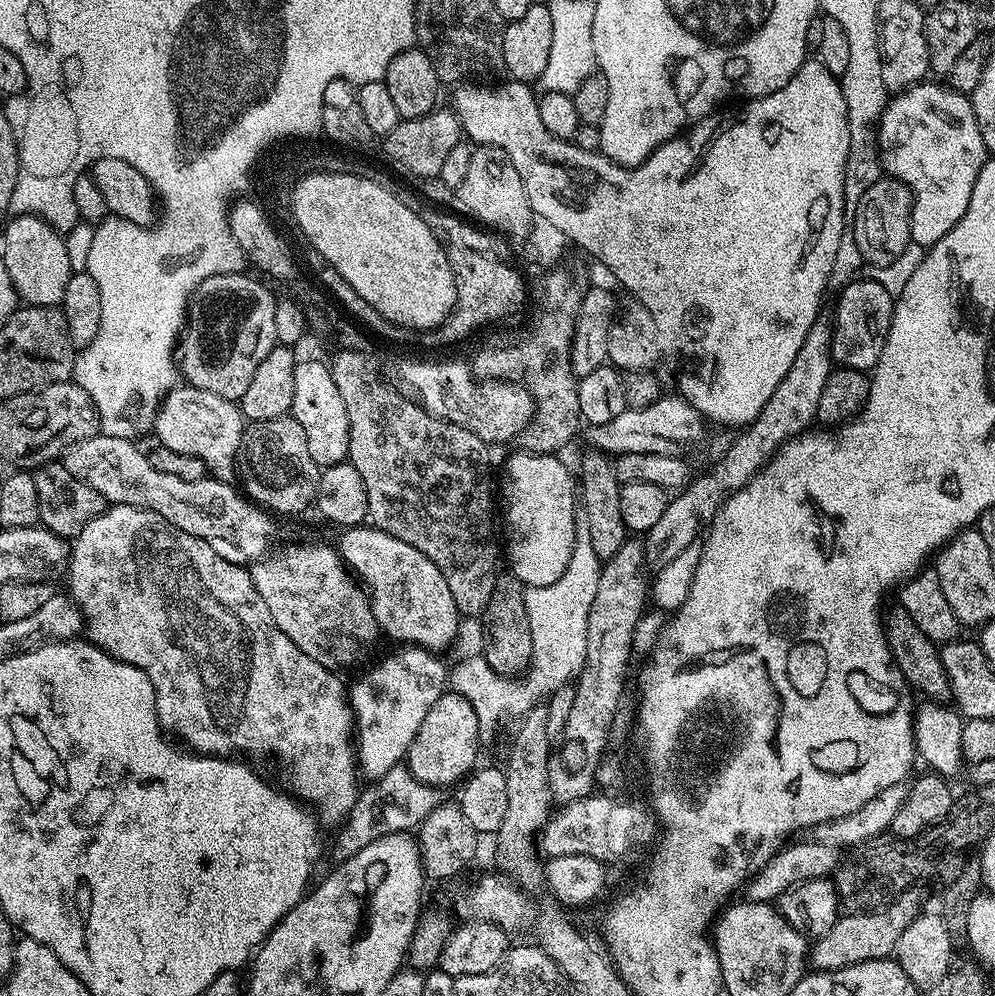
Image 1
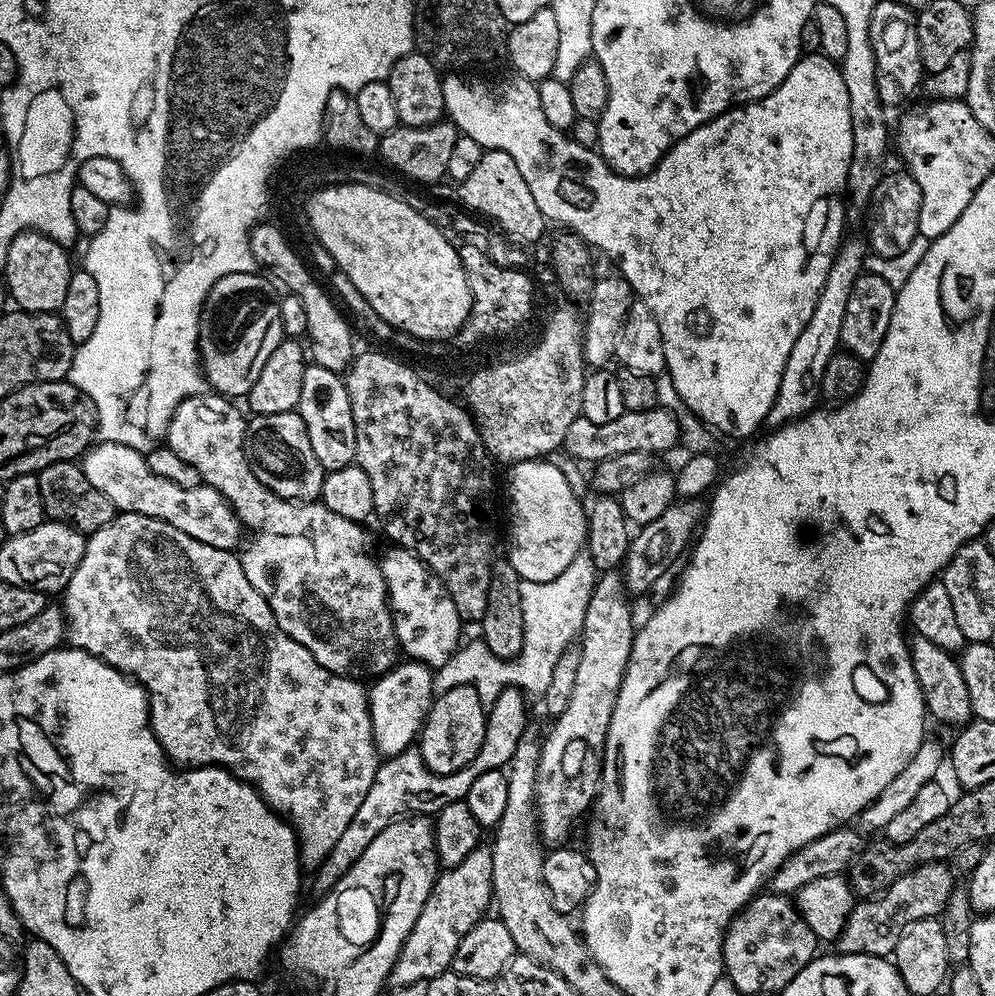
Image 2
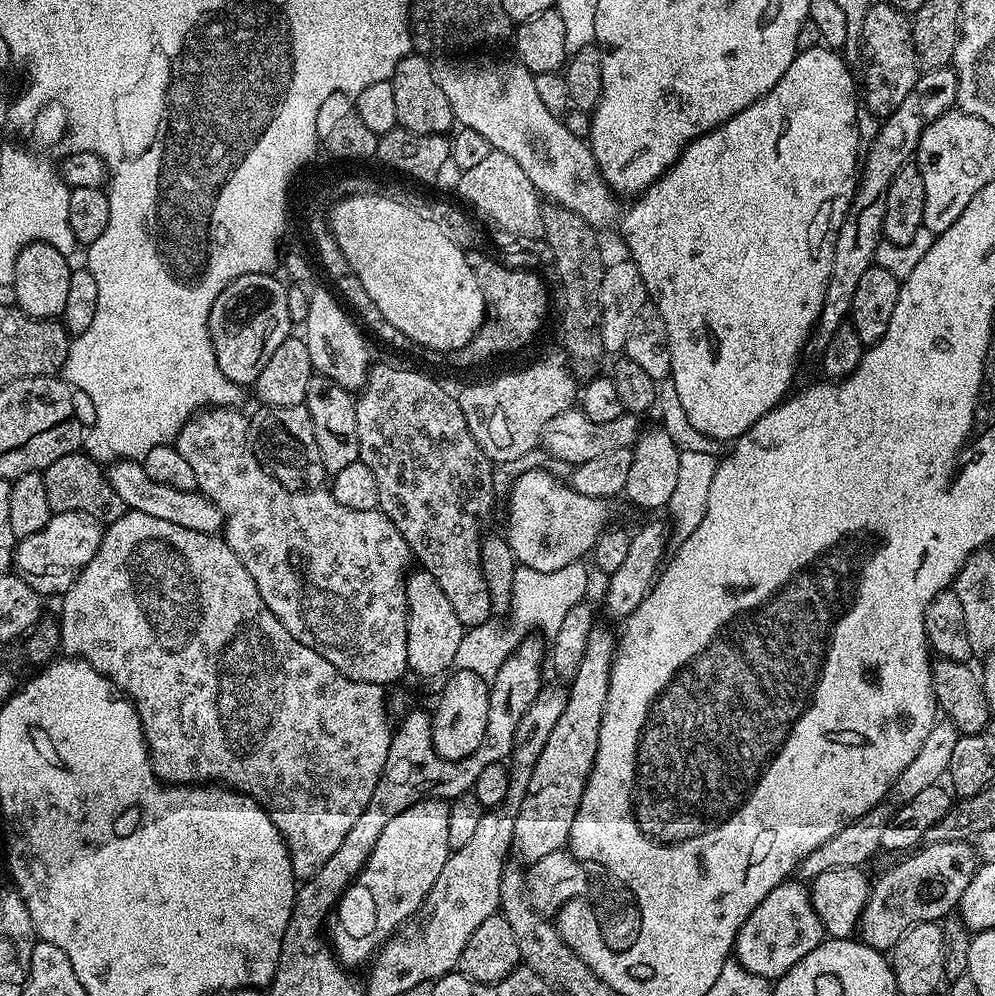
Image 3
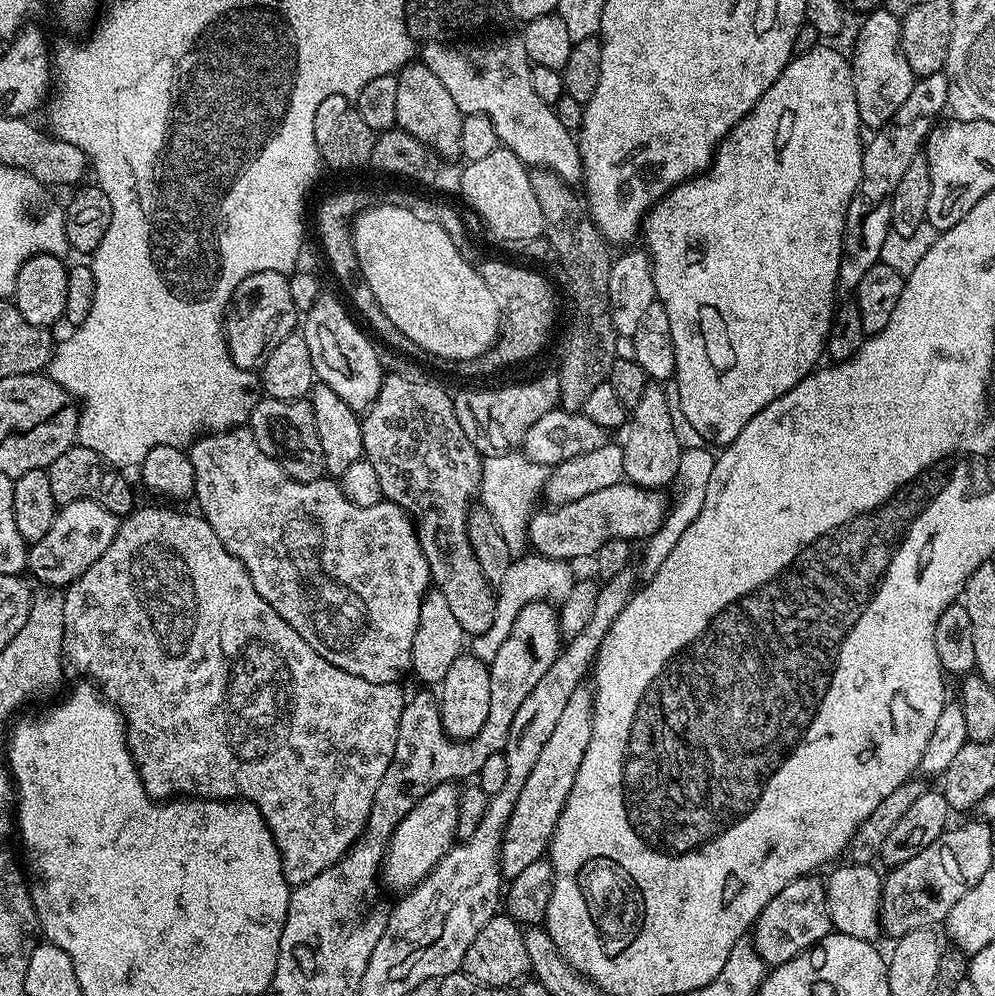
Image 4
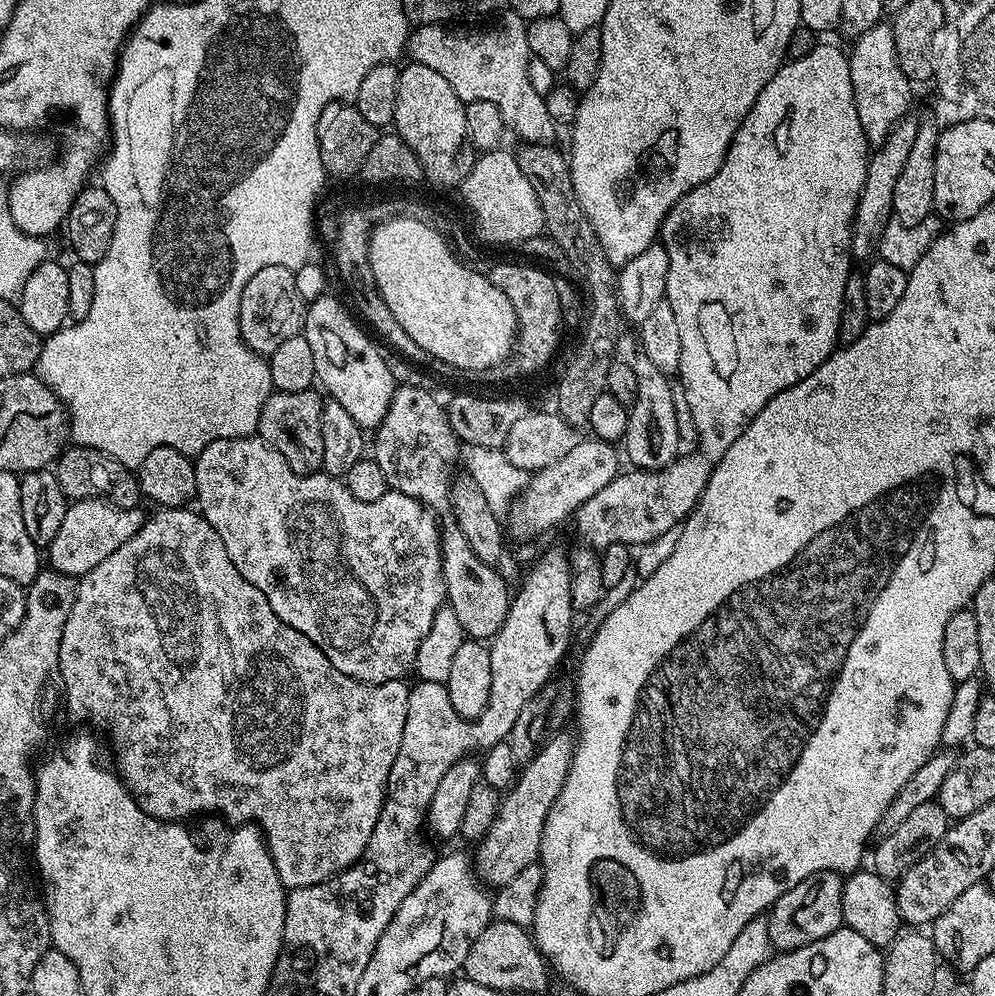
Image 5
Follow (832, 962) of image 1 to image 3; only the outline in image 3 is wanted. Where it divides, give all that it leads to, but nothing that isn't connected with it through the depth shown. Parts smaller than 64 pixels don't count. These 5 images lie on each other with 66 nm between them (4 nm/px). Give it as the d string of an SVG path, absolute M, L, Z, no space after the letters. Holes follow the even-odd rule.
M962 840L930 842L901 860L904 861L877 880L875 877L860 916L859 939L882 953L892 949L916 924L943 921L959 905L962 890L970 886L970 878L978 867L973 845Z

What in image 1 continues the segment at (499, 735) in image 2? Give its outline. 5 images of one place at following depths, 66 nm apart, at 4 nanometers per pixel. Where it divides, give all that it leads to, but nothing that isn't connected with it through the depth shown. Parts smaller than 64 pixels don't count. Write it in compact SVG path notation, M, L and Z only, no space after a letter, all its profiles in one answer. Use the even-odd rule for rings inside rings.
M407 766L391 768L385 776L371 785L372 789L361 791L356 805L350 814L339 825L340 833L332 844L332 852L337 861L343 862L354 858L358 850L366 850L370 842L392 832L407 832L419 829L420 823L427 818L430 810L434 810L442 802L442 792L439 788L432 788L429 784L418 782L414 774L410 774Z

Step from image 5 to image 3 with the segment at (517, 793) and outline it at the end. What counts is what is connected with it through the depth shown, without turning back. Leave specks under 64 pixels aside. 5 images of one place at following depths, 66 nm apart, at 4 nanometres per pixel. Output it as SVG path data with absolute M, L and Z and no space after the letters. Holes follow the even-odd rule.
M601 626L592 627L577 672L567 685L566 710L562 710L562 718L558 718L554 734L550 734L538 757L538 766L534 766L534 774L530 778L530 790L526 790L526 798L522 798L522 806L514 822L512 847L515 855L517 853L524 859L525 865L538 862L538 858L543 858L545 854L561 851L568 843L570 826L574 826L574 818L598 754L598 730L602 726L602 714L608 701L610 670L616 657L617 643L615 631Z

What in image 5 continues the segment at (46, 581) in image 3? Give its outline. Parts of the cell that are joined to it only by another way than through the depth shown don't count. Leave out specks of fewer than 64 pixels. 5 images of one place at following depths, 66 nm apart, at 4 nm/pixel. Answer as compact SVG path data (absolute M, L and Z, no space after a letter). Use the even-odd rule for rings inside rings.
M77 500L69 503L66 510L66 518L62 518L62 526L58 530L58 534L54 534L54 542L46 545L46 560L50 563L51 571L61 572L73 578L84 576L90 570L94 570L94 566L98 566L98 562L102 562L102 558L110 558L110 554L114 554L114 550L118 550L118 546L122 546L122 542L126 542L130 538L134 538L134 534L138 534L138 530L145 522L145 513L140 513L139 507L119 508L114 506L108 500Z

